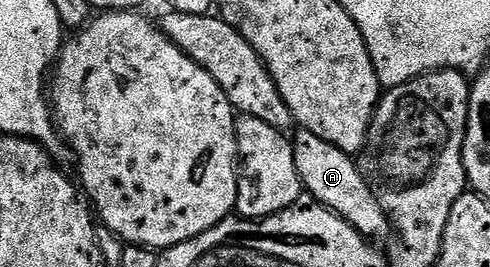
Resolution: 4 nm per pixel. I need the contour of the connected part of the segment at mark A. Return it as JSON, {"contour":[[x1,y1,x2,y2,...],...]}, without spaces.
{"contour":[[299,128,298,134,293,134,294,162,296,171,302,180,303,190,311,193,313,200,331,209,336,215,340,215,357,233,367,239,382,237,391,232,390,220,386,218,386,212,376,203,372,191,366,180,362,178,362,170,358,168,358,162,351,154,332,147,324,139,312,135,307,129]]}

